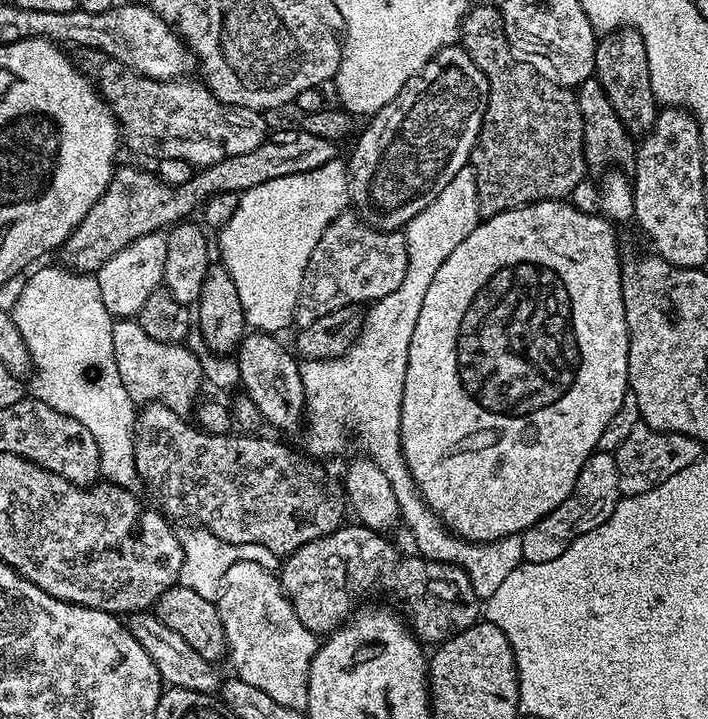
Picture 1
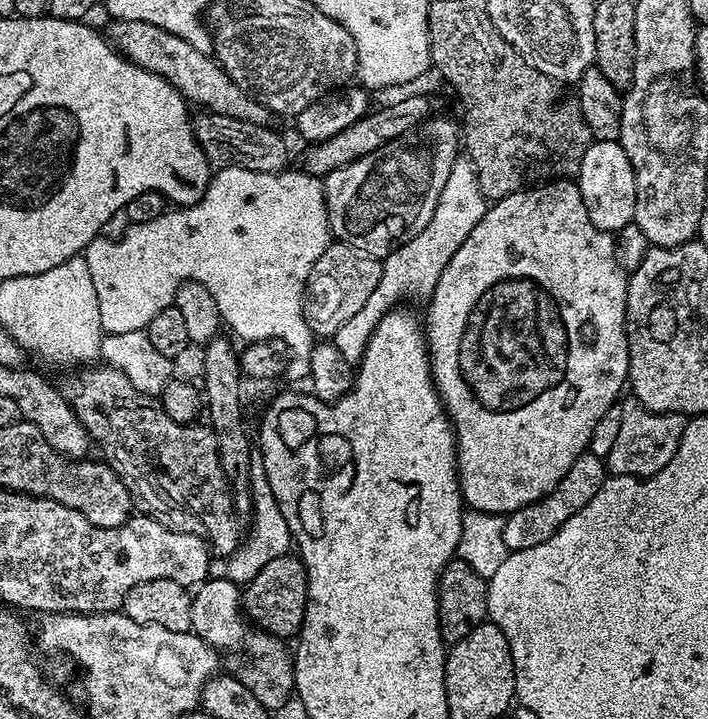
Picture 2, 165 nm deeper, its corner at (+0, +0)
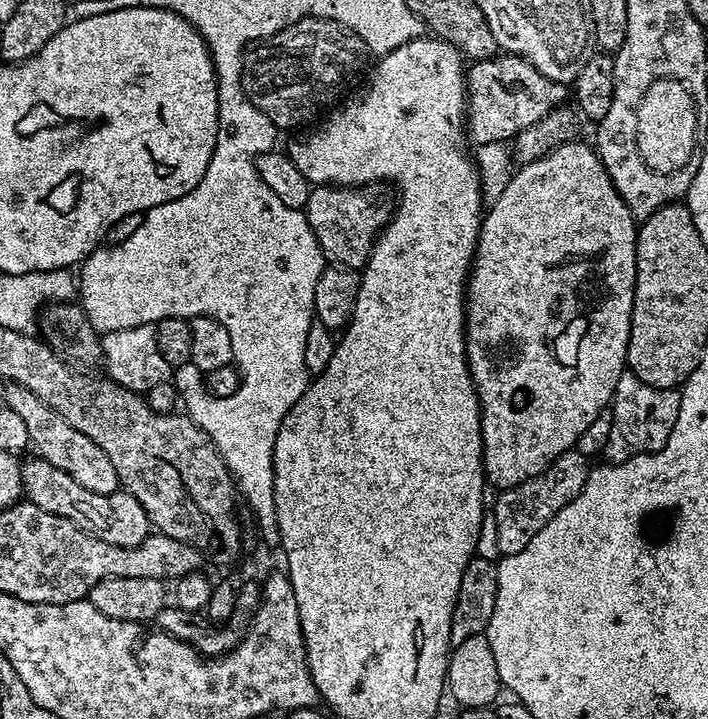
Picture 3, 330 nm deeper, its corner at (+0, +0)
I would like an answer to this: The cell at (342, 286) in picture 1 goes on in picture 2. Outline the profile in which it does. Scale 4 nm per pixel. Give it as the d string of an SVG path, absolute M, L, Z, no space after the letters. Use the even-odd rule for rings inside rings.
M329 243L310 270L304 294L304 321L310 326L313 337L335 337L337 330L366 306L374 286L378 286L378 278L382 278L382 263L377 257L367 256L348 244Z

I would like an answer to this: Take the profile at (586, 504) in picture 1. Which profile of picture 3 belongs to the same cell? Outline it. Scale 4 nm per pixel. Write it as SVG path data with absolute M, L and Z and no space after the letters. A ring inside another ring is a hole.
M575 450L563 452L539 476L513 488L503 489L497 495L500 497L497 498L496 505L493 508L491 505L490 508L494 526L498 526L498 546L501 557L518 554L518 550L526 550L526 545L533 540L534 534L538 534L538 530L542 530L542 526L546 526L546 522L550 522L550 518L554 518L554 514L558 514L562 506L566 506L566 502L578 498L582 486L586 486L589 471L589 457Z

